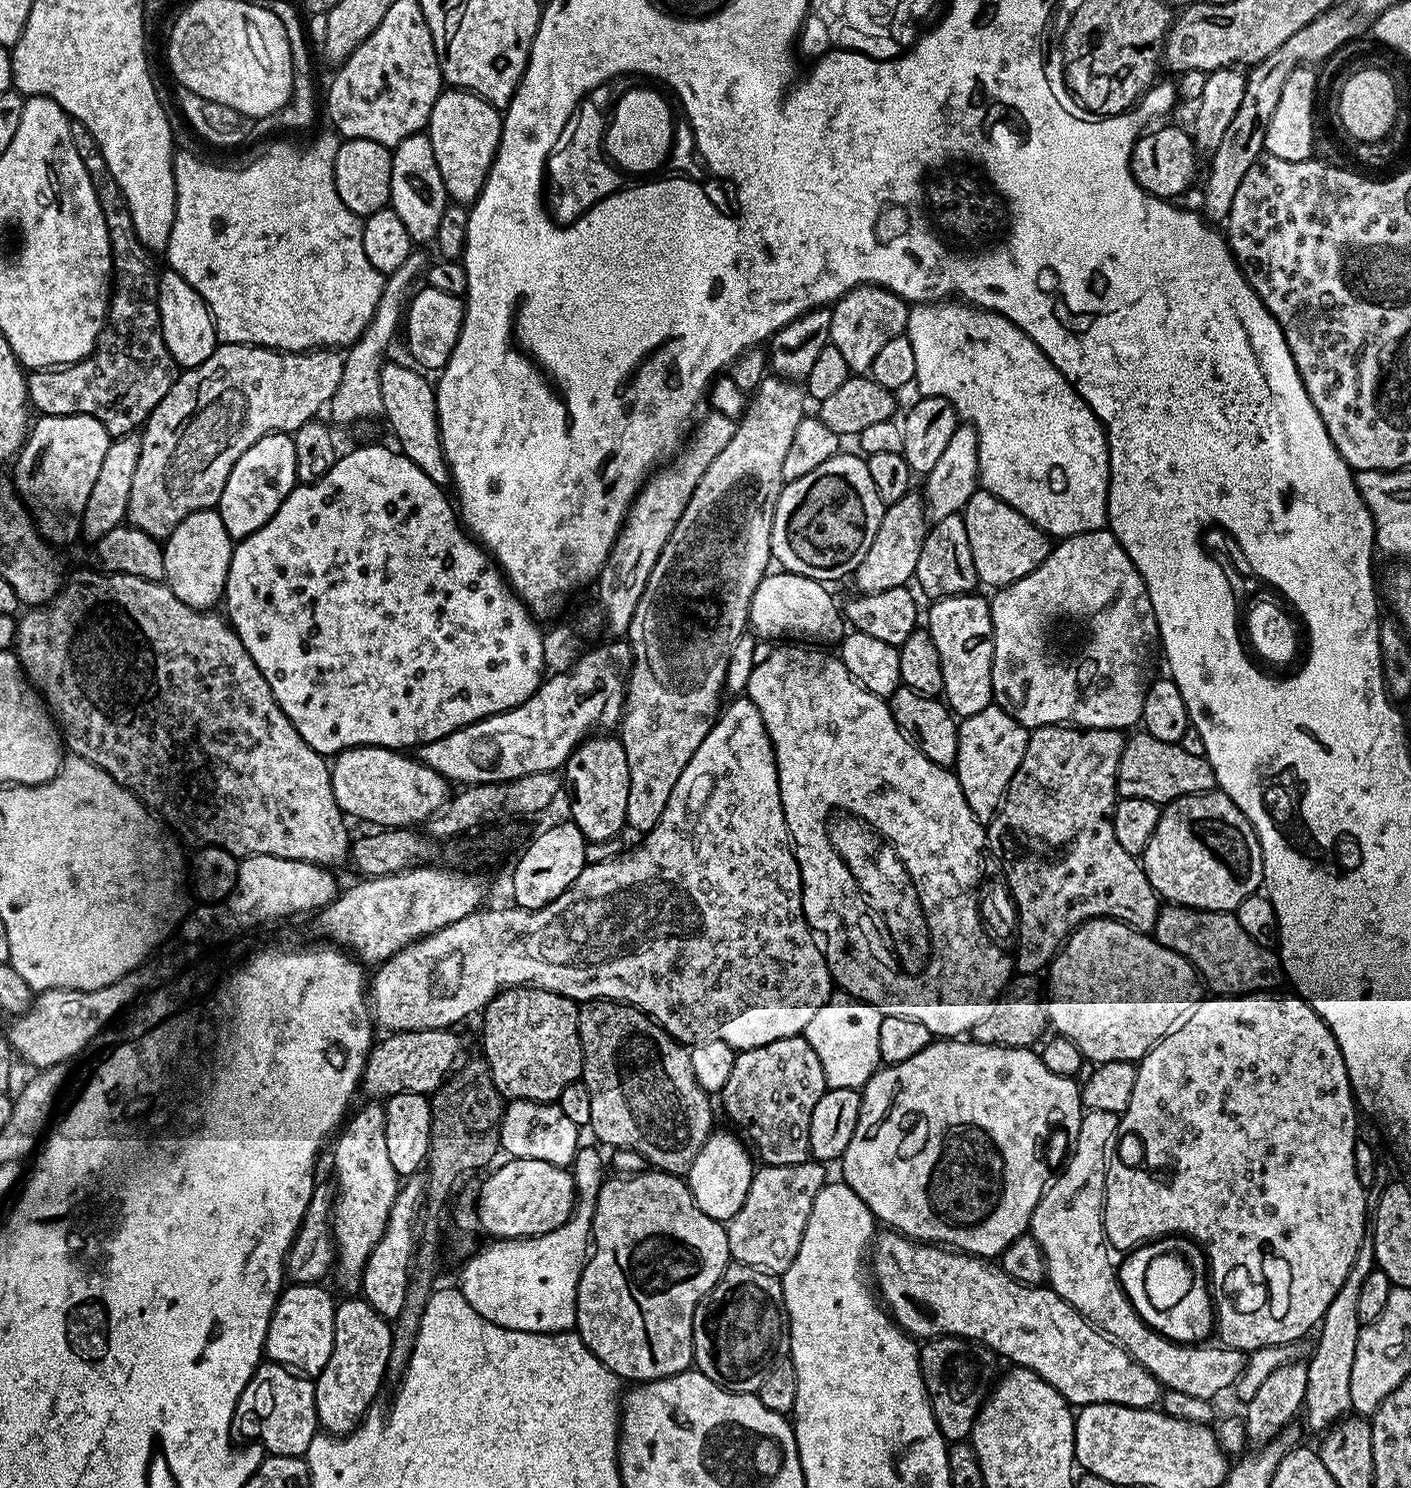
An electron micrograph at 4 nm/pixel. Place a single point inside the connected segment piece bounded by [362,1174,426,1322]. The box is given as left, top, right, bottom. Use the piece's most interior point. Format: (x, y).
(384, 1285)

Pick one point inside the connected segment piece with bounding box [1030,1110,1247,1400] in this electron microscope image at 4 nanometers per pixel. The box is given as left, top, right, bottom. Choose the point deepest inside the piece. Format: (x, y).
(1068, 1223)

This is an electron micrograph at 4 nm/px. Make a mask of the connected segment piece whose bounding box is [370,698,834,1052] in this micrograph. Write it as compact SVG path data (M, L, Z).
M736 698L732 705L725 707L720 715L716 717L716 725L710 730L710 734L706 734L706 738L702 738L702 746L698 746L698 750L694 750L694 758L690 758L690 762L686 766L686 770L682 770L678 782L674 786L674 790L670 790L670 802L666 802L666 810L662 810L662 818L656 825L643 837L644 844L640 844L637 848L621 851L620 855L613 856L610 860L603 860L597 864L585 863L582 874L578 874L575 882L567 888L561 896L554 898L554 902L550 902L541 908L527 909L509 906L509 908L496 908L493 912L484 912L485 910L477 910L471 912L466 918L462 918L458 922L454 922L450 926L446 926L442 930L438 930L432 936L426 936L422 940L416 940L410 946L403 948L396 956L392 956L389 960L384 961L375 969L376 977L373 975L370 980L370 1007L375 1023L380 1024L389 1033L410 1032L422 1028L443 1028L451 1029L452 1015L455 1014L458 1019L464 1020L467 1016L483 1013L489 1002L499 992L503 992L505 988L541 988L542 990L550 990L559 996L565 996L577 1002L587 1002L589 1000L615 1000L622 1004L630 1004L634 1008L639 1008L641 1012L645 1012L647 1016L652 1017L661 1028L679 1040L685 1046L694 1046L698 1042L726 1042L726 1046L745 1052L751 1048L758 1046L766 1046L770 1042L778 1042L782 1038L790 1038L803 1033L804 1027L810 1022L810 1018L814 1018L814 1014L818 1014L818 1010L822 1010L822 1006L827 1004L834 992L834 981L832 973L828 970L828 964L824 961L824 953L821 945L818 943L817 937L814 935L813 929L808 927L808 919L804 917L804 907L802 906L802 882L800 881L800 864L796 860L794 845L788 834L788 823L786 822L786 814L782 806L782 798L780 797L780 783L778 782L778 770L776 769L776 759L774 758L774 750L772 743L768 737L766 726L762 722L762 714L758 714L758 708L754 706L754 702L747 698Z

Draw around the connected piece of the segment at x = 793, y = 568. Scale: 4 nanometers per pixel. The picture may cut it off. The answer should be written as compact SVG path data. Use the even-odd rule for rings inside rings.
M847 450L841 451L834 458L822 462L822 466L810 470L810 474L802 474L802 478L785 483L774 510L774 526L770 530L772 558L783 571L829 582L843 576L851 577L862 558L866 558L870 542L874 542L874 534L878 534L878 522L882 522L886 505L878 498L878 490L874 490L867 459L863 455L855 455L851 456Z

